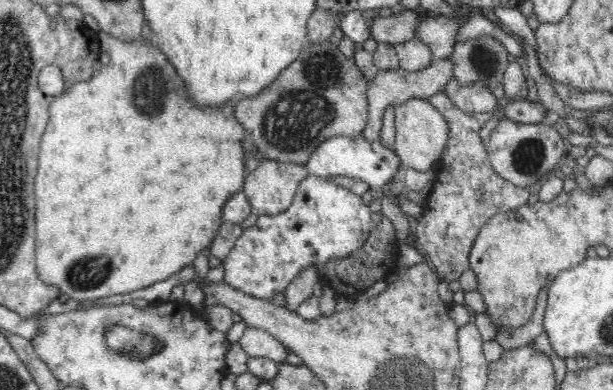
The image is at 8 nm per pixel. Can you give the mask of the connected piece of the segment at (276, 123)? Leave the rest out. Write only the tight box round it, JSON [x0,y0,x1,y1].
[234,40,369,165]

